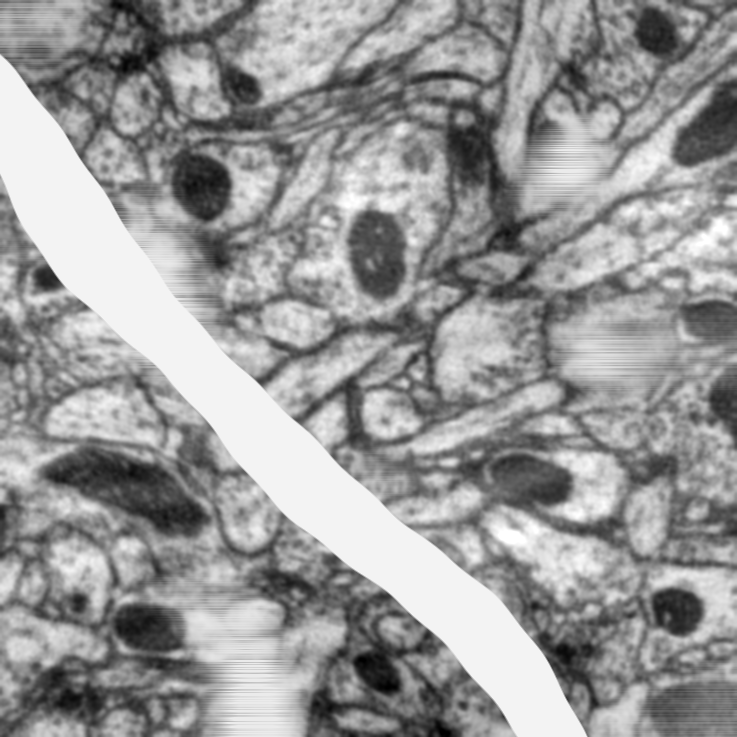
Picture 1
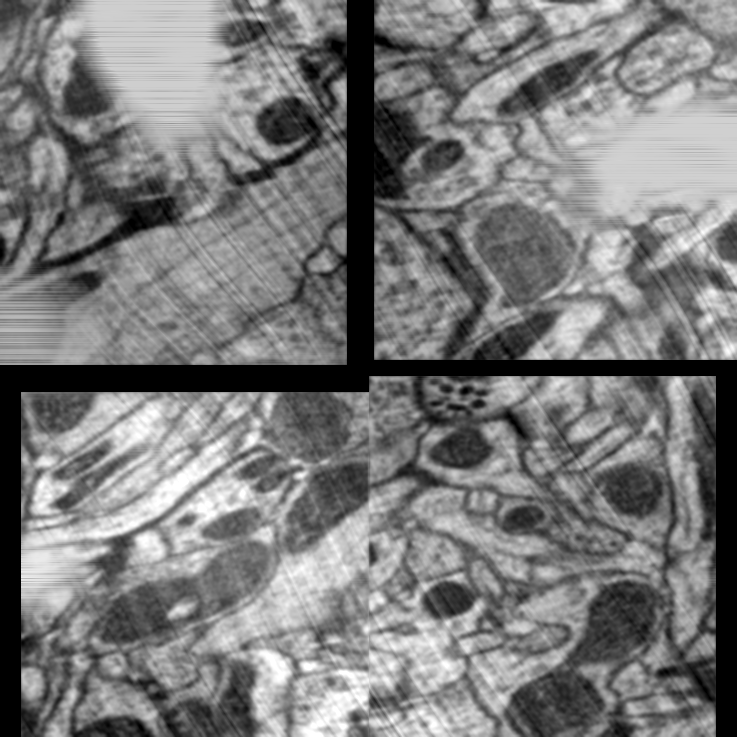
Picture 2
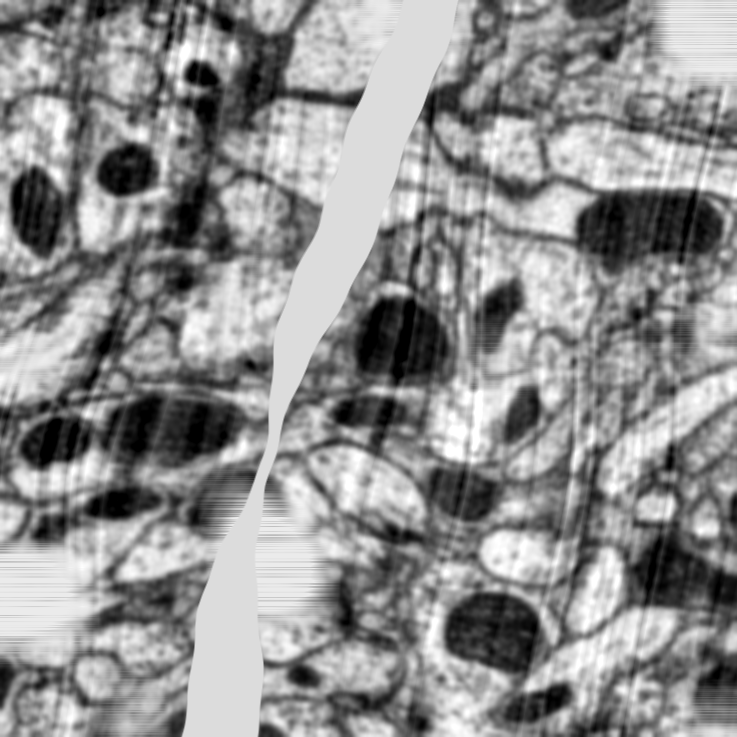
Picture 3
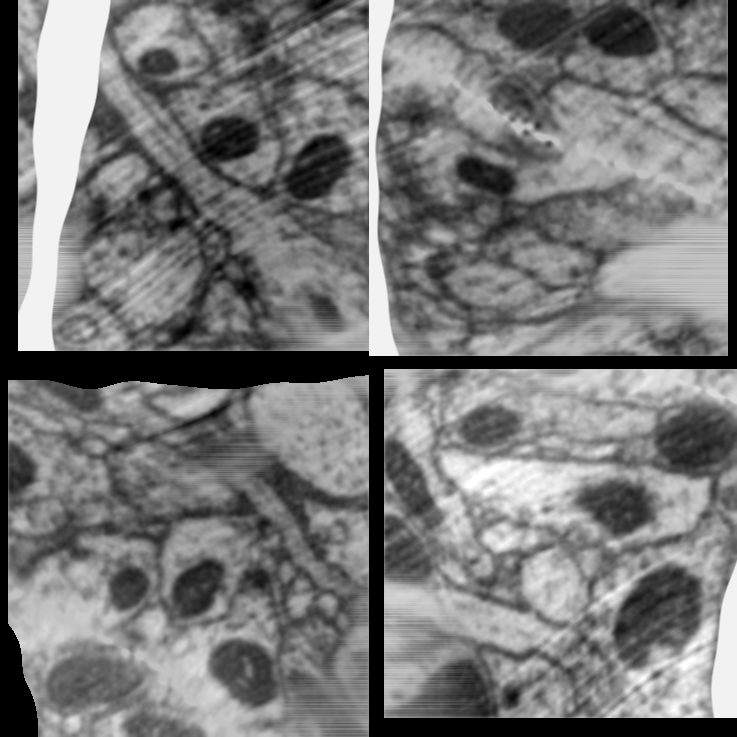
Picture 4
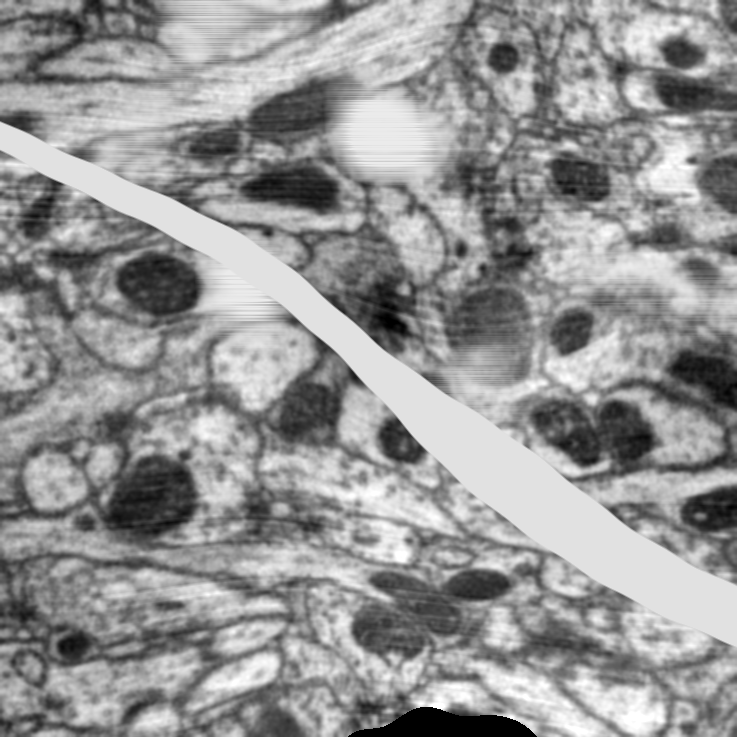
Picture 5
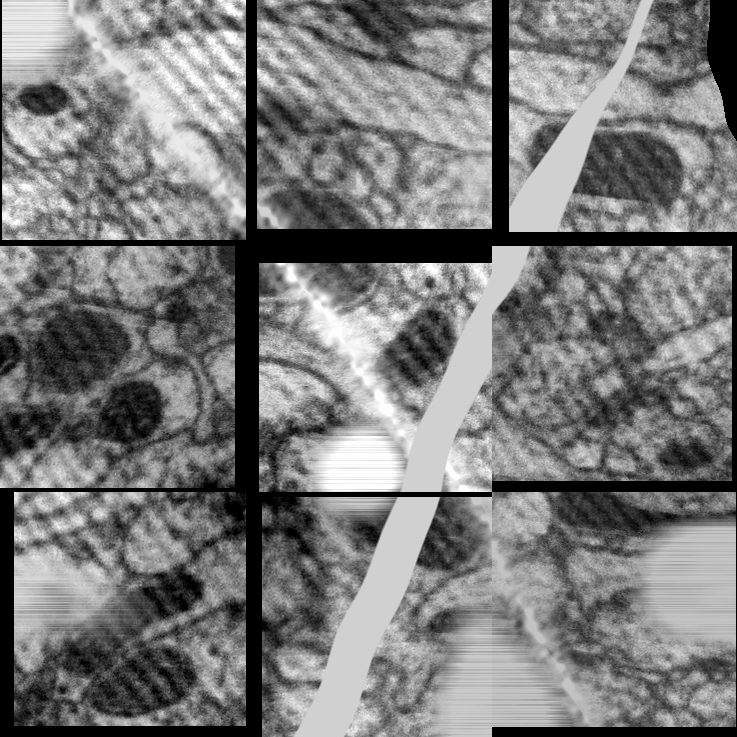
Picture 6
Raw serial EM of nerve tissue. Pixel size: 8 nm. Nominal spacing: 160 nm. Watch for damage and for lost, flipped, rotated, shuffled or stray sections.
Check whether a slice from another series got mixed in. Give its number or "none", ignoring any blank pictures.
2

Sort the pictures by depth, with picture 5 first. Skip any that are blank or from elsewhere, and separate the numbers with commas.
5, 6, 3, 4, 1

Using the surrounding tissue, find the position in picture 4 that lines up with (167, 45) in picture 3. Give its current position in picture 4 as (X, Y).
(180, 41)

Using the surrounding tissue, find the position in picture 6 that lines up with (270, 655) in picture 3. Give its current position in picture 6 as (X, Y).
(151, 565)

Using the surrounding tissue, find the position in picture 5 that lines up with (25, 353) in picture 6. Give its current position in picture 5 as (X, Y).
(531, 325)

